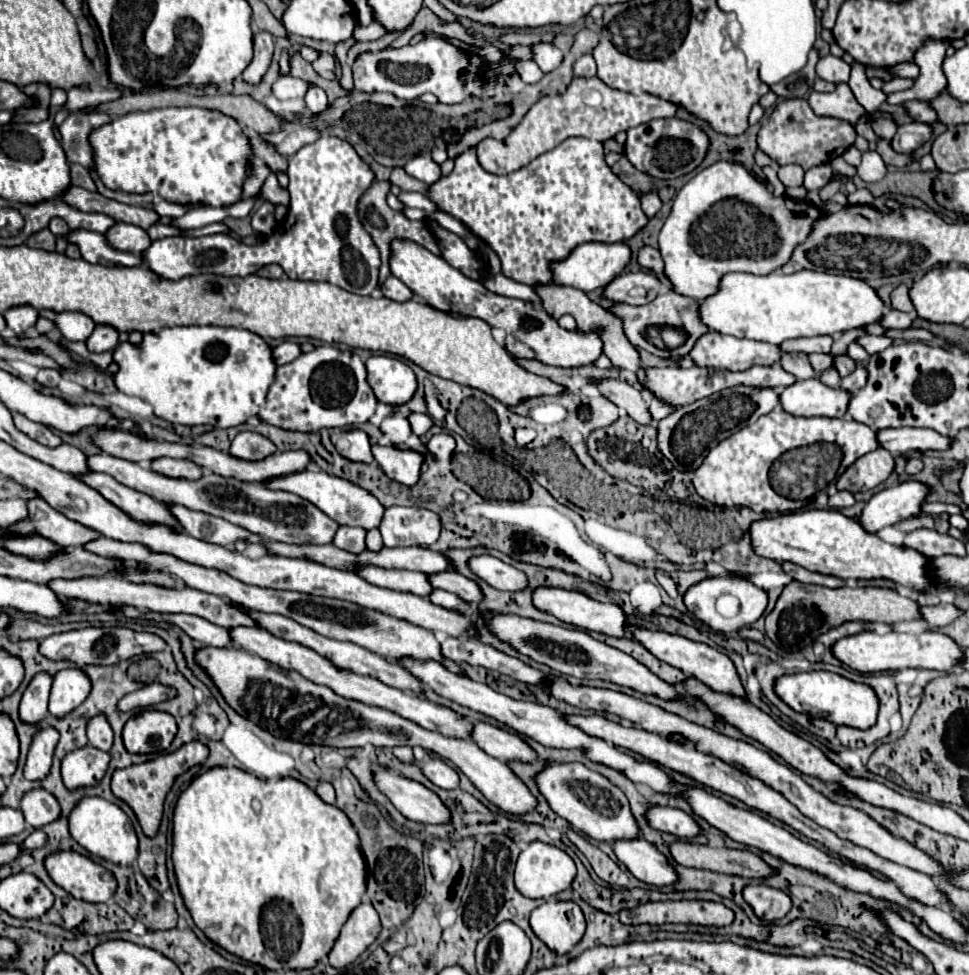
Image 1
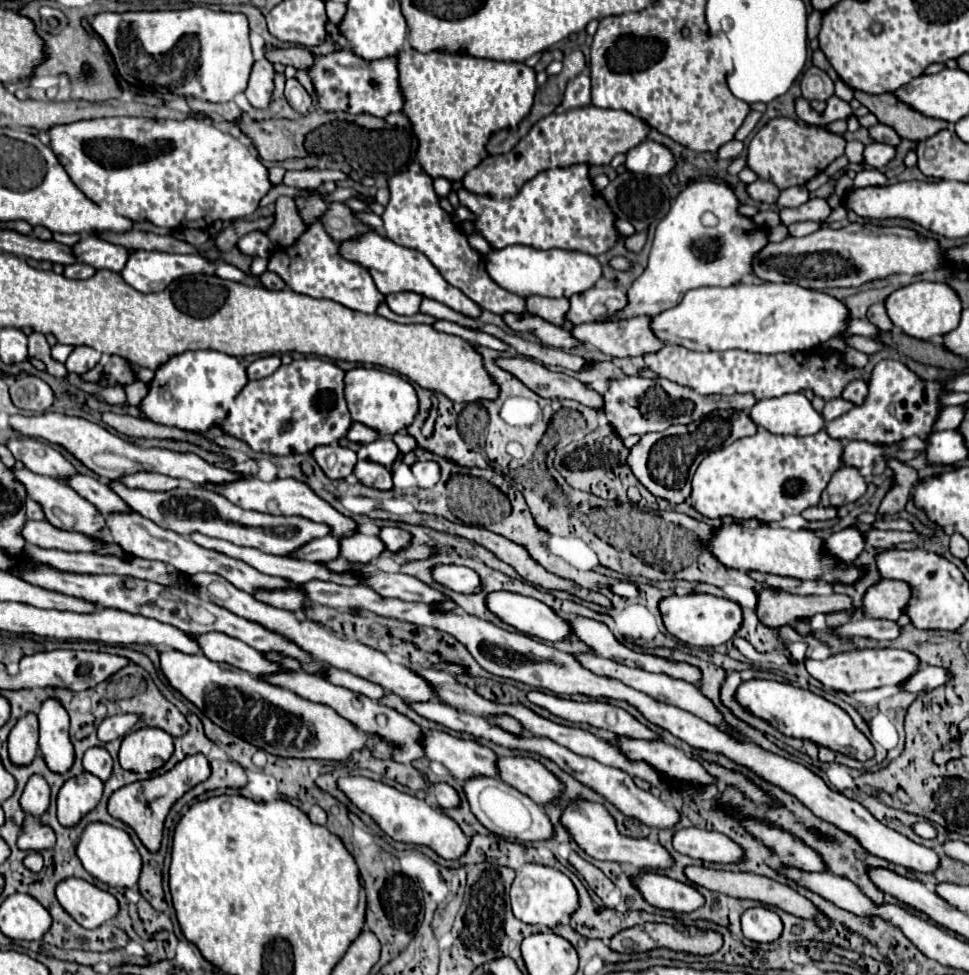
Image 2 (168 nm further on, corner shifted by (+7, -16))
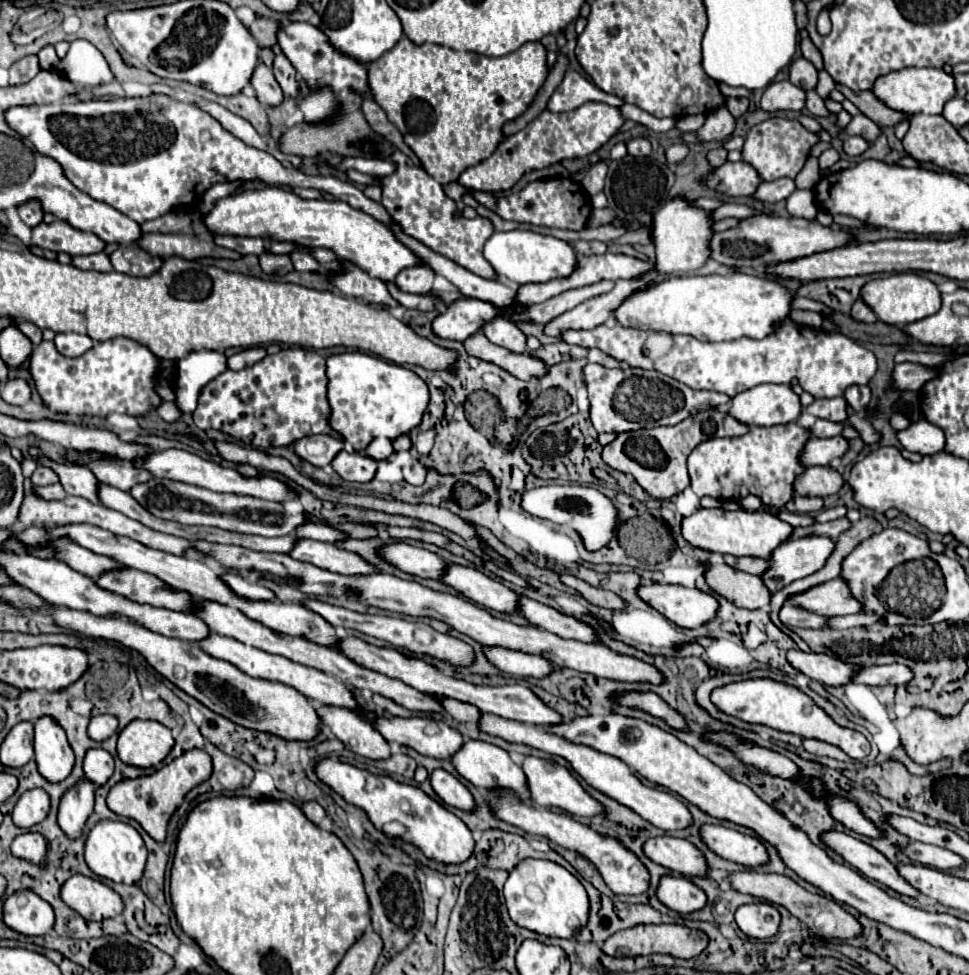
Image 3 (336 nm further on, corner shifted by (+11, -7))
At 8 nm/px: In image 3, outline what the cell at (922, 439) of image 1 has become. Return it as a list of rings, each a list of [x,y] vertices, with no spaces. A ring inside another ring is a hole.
[[[843,435],[831,437],[831,439],[809,439],[805,445],[805,453],[801,457],[801,463],[805,467],[811,465],[829,465],[833,459],[841,459],[849,451],[849,439]]]

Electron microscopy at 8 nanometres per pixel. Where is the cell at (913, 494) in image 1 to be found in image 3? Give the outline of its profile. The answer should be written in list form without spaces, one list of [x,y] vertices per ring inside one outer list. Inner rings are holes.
[[[805,535],[791,539],[775,549],[771,569],[763,575],[763,583],[771,593],[787,587],[789,583],[813,575],[835,551],[835,541],[823,535]]]

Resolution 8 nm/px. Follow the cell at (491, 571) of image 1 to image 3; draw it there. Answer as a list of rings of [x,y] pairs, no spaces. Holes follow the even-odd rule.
[[[395,543],[395,545],[383,547],[381,555],[405,573],[411,573],[417,577],[439,579],[439,581],[443,579],[443,575],[447,573],[447,567],[449,567],[449,563],[443,561],[439,555],[435,555],[427,549],[411,547],[407,543]]]

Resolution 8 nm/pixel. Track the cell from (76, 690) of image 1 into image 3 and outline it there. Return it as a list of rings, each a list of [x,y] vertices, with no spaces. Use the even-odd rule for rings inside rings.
[[[49,715],[35,721],[35,761],[39,773],[53,783],[63,781],[75,763],[75,755],[63,727],[59,727],[59,723]]]

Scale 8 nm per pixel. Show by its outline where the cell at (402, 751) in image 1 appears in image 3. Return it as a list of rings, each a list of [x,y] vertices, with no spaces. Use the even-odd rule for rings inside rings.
[[[435,769],[431,773],[429,781],[431,781],[433,791],[441,797],[443,803],[457,807],[457,809],[463,809],[463,811],[471,811],[475,807],[469,789],[451,773],[447,773],[443,769]]]

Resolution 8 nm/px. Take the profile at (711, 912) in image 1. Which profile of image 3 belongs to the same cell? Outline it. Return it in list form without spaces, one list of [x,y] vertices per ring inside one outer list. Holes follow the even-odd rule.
[[[639,925],[631,929],[617,931],[603,943],[603,951],[613,957],[635,957],[635,955],[649,955],[649,953],[669,953],[673,957],[691,959],[699,955],[709,943],[709,937],[703,931],[689,929],[685,925]]]

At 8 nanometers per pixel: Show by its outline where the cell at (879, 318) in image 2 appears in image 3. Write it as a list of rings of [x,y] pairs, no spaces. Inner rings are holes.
[[[857,299],[853,303],[853,309],[851,309],[851,317],[857,319],[857,321],[863,321],[863,323],[875,323],[877,321],[877,315],[871,311],[871,307],[867,307],[861,299]]]

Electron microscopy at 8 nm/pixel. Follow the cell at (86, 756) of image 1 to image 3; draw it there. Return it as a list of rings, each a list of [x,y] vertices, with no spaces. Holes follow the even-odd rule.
[[[81,779],[75,783],[75,787],[69,787],[59,803],[57,823],[59,827],[71,837],[79,837],[87,817],[93,813],[93,799],[95,799],[95,785],[87,779]]]

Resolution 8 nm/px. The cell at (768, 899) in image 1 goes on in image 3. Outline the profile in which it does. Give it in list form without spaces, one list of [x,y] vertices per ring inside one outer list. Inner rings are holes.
[[[751,903],[735,911],[735,921],[745,935],[753,939],[769,939],[777,933],[781,915],[769,903]]]

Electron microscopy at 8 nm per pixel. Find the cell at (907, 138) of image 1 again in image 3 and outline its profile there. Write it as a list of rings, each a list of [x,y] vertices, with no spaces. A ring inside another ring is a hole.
[[[845,137],[843,141],[843,149],[847,155],[863,155],[867,149],[869,149],[869,143],[863,139],[863,137]]]

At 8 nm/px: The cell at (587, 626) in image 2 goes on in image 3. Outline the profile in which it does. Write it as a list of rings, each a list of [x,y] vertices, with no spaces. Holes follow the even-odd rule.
[[[521,597],[519,605],[521,605],[521,615],[527,617],[529,623],[535,627],[541,627],[563,639],[577,639],[581,643],[601,643],[597,637],[597,631],[591,625],[587,625],[571,615],[565,615],[565,613],[561,613],[549,605],[543,605],[535,599],[529,599],[529,597]]]

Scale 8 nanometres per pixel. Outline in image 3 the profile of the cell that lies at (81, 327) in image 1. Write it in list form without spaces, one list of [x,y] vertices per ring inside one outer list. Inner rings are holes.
[[[117,337],[111,341],[95,343],[92,349],[76,359],[59,355],[53,341],[41,341],[33,349],[33,355],[31,355],[31,375],[45,405],[51,407],[53,411],[73,413],[73,415],[85,413],[85,415],[95,415],[95,417],[107,417],[111,413],[143,415],[161,403],[157,393],[153,391],[153,377],[157,371],[157,363],[159,359],[147,347],[127,337]]]

